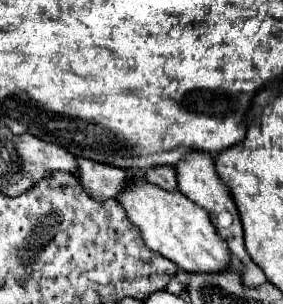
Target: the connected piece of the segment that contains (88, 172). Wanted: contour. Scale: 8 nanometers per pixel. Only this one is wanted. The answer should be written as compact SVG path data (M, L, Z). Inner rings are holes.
M78 158L78 182L94 200L116 198L116 194L130 178L128 170L118 166L106 166L100 162L90 162L86 158Z

